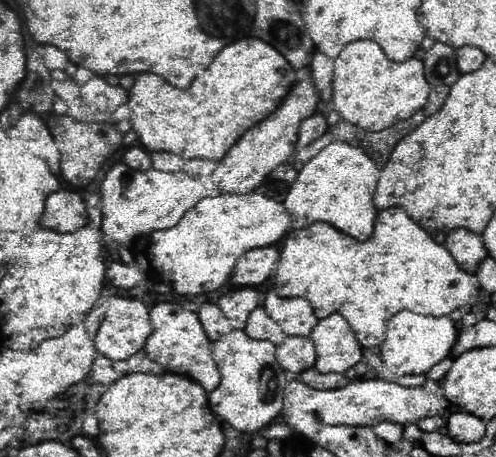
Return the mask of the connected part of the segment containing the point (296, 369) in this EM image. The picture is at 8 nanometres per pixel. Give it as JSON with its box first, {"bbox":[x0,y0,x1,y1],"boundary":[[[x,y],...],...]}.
{"bbox":[277,337,315,375],"boundary":[[[287,337],[285,343],[277,349],[277,359],[287,371],[297,375],[303,369],[315,365],[315,345],[309,337]]]}

